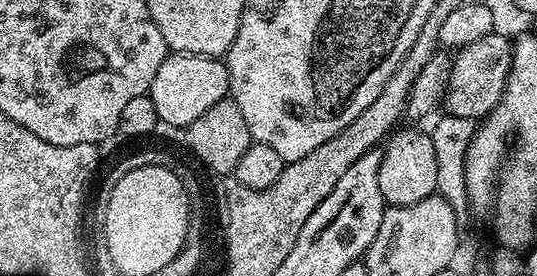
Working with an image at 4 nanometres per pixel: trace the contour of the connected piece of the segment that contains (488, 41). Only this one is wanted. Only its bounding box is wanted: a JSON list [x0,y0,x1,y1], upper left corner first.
[442,31,513,122]

